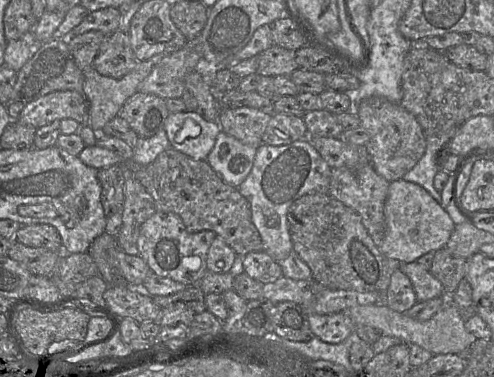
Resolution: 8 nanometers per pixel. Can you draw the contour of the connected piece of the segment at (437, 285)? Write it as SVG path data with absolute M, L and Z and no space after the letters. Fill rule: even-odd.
M400 263L398 269L411 281L418 302L427 301L444 295L441 282L419 263Z

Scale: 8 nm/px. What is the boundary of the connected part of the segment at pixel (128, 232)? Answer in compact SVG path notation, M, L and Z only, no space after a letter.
M128 176L124 187L122 226L116 236L118 246L129 255L138 255L137 238L141 225L157 211L144 186Z

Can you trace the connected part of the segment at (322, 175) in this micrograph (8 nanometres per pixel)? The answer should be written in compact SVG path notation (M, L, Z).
M308 138L283 146L262 143L257 147L249 175L238 187L240 194L249 202L251 220L258 230L263 251L279 262L293 251L287 221L292 203L310 193L328 193L331 168L324 161Z

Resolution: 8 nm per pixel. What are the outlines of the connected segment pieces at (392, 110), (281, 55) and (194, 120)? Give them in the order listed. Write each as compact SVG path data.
M372 96L355 104L354 112L369 135L365 150L374 170L388 182L393 182L409 172L426 150L426 140L414 116L400 106L382 97Z
M277 45L271 46L257 56L256 73L259 76L290 76L297 68L295 51Z
M195 111L170 113L163 130L170 148L194 160L206 160L222 131L218 122L206 121Z

